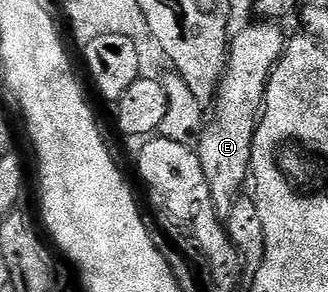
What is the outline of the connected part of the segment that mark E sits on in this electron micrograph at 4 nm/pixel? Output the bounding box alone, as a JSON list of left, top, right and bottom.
[195,22,287,221]

